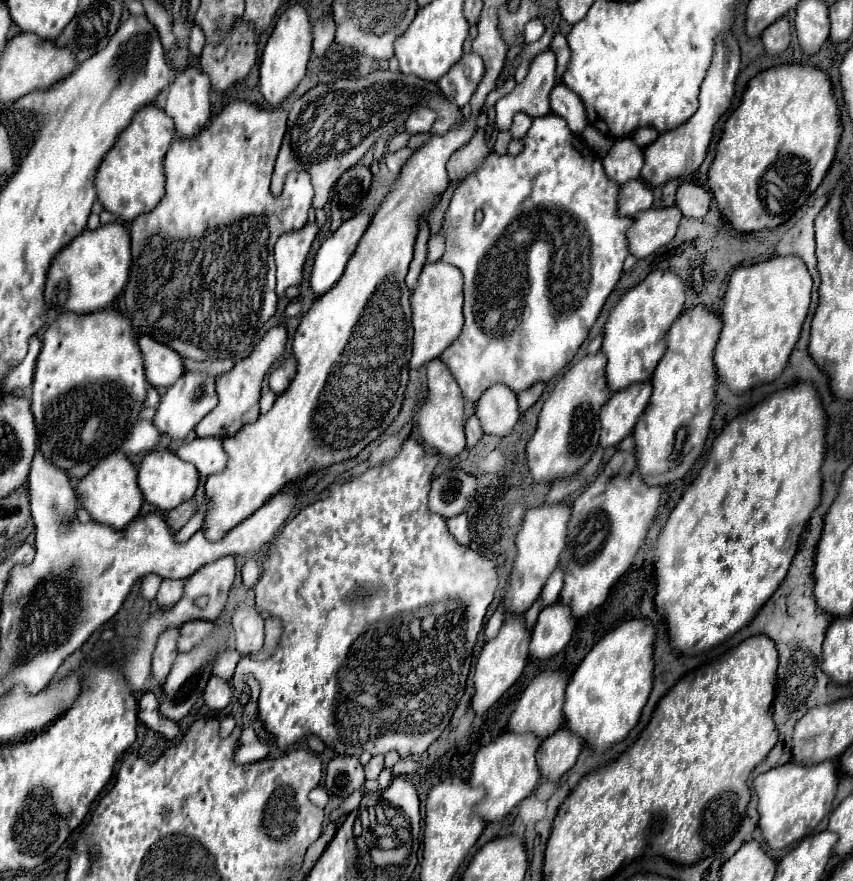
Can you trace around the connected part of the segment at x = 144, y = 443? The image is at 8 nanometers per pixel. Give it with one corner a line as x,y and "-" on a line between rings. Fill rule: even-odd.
138,420
130,432
130,436
124,440
120,450
124,454
138,454
138,452
150,452
158,446
160,432
150,420

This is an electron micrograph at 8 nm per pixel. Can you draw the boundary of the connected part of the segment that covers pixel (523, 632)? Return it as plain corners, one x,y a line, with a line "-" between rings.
508,616
504,620
504,626
500,628
498,636
490,640
484,648
482,654
476,662
476,672
474,672
474,696
472,696
472,710
476,714
484,714
490,706
494,706
502,694
522,676
526,658
528,658
528,644
530,644
530,632
524,626
522,616

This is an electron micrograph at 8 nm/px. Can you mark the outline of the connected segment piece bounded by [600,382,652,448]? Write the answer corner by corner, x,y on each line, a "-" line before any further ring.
642,382
626,390
614,392
610,396
608,404
604,404
604,410
600,412
600,422
602,422
600,446
602,448
616,446
620,440
624,440
632,432
636,420
640,418
640,414
644,412
650,400
650,394
652,394
652,384

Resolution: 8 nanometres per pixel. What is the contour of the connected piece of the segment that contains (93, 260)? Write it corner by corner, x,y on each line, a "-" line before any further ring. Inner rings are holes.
112,222
100,226
98,230
82,232
52,260
44,292
48,306
54,310
56,306
60,306
74,314
88,314
106,308
126,286
130,262
130,236
124,224

